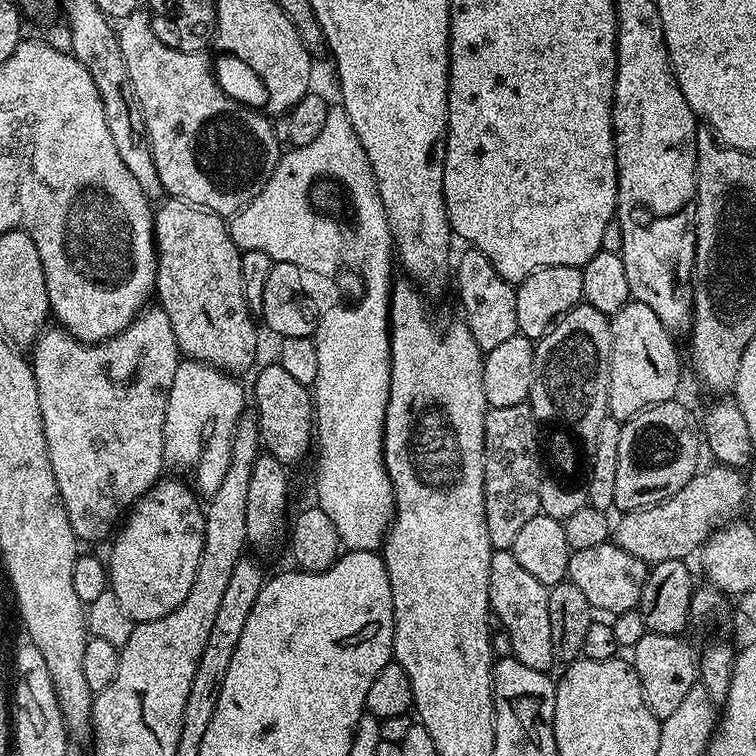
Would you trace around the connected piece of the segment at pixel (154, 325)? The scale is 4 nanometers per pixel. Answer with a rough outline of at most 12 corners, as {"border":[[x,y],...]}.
{"border":[[164,308],[30,363],[77,541],[165,475],[182,353]]}

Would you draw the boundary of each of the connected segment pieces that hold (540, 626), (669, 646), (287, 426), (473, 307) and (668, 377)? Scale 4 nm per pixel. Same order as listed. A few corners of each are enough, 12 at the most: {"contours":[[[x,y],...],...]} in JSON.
{"contours":[[[510,550],[490,558],[488,602],[511,655],[548,672],[548,589]],[[647,632],[630,650],[646,706],[663,722],[698,682],[680,636]],[[278,362],[256,376],[265,453],[293,466],[314,440],[314,396]],[[478,249],[454,264],[463,323],[485,353],[518,333],[516,290]],[[629,299],[610,318],[608,414],[677,399],[680,352]]]}

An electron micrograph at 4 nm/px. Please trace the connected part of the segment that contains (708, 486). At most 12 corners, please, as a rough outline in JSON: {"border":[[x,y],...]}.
{"border":[[714,464],[677,494],[620,514],[612,542],[647,564],[697,553],[746,502]]}

